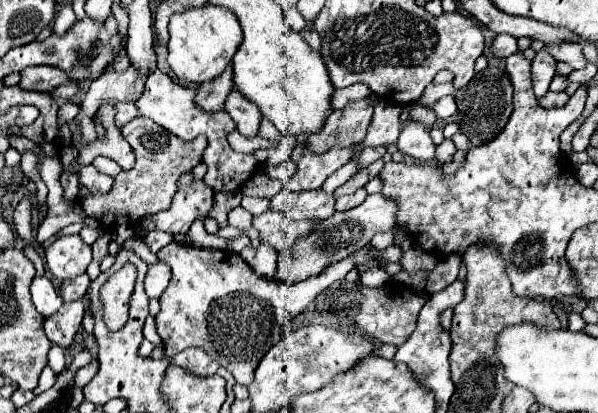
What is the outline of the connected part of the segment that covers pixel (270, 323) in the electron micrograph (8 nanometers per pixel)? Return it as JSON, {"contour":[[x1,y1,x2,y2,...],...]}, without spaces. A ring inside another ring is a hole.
{"contour":[[173,242,161,248,157,256,171,266,171,282,161,294,161,310,155,316,165,354,173,356,189,346,199,346,227,368,241,386,253,382,261,358,281,340,283,324,301,314,319,292,343,280,347,272,355,268,355,258,347,256,331,264,319,276,297,284,285,284,257,276,239,254,227,250,205,250]]}

